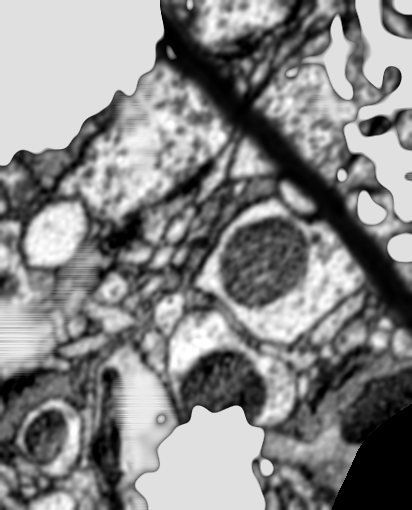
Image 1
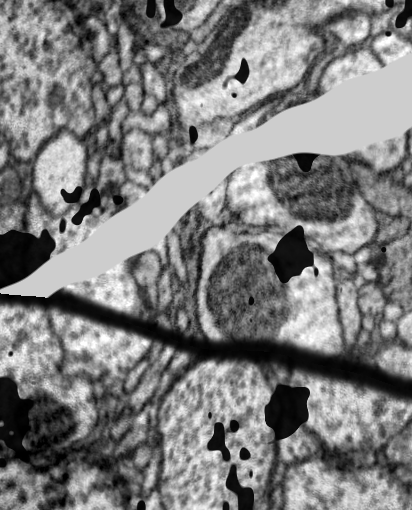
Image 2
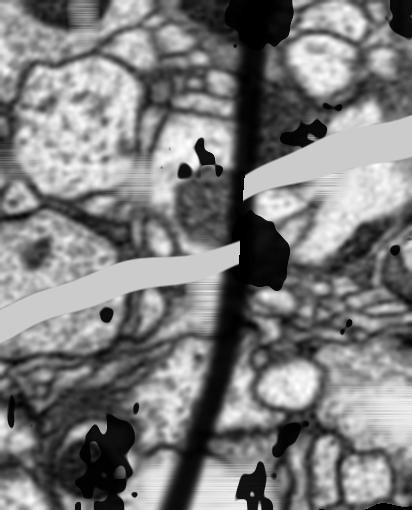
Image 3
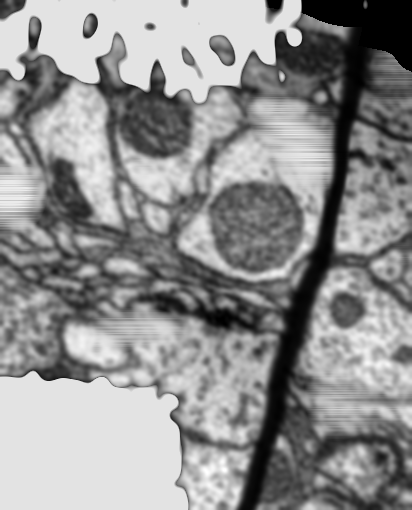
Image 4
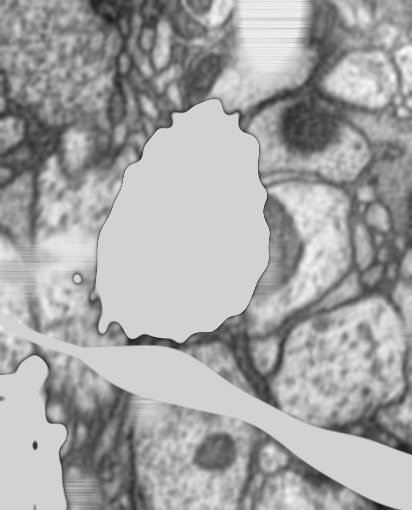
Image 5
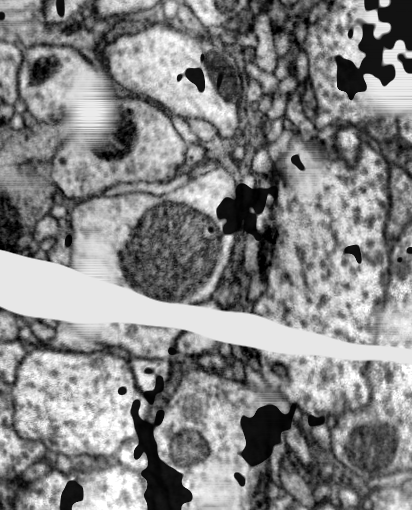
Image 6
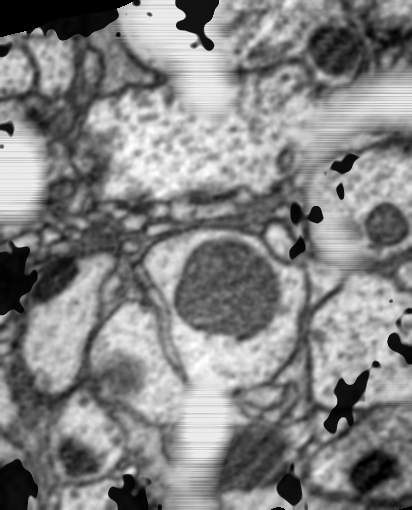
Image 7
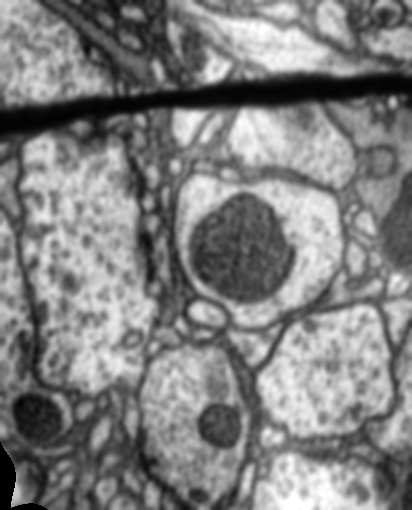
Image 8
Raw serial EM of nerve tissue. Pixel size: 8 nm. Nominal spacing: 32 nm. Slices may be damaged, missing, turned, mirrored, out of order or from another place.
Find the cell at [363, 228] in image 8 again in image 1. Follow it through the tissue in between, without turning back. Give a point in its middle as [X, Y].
[353, 336]

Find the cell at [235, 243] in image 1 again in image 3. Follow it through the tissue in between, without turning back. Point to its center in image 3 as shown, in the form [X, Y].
[217, 184]

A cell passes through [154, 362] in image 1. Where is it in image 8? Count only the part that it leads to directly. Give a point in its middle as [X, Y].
[213, 127]

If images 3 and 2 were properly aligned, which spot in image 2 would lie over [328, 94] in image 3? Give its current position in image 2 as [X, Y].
[319, 80]

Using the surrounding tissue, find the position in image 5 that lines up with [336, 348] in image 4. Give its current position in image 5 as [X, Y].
[173, 467]

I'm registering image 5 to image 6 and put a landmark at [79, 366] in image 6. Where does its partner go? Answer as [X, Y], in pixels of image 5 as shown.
[336, 324]

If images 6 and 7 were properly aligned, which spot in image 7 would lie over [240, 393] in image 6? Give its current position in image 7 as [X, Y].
[318, 189]

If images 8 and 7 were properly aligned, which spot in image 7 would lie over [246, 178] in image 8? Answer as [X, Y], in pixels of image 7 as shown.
[163, 312]

